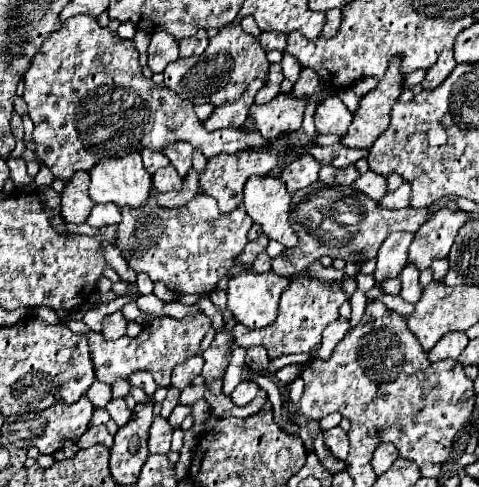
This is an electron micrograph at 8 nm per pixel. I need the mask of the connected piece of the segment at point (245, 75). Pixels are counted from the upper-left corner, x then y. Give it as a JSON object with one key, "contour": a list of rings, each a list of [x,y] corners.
{"contour":[[[228,26],[220,30],[214,38],[210,38],[208,48],[200,56],[178,58],[166,66],[164,84],[174,90],[180,98],[190,100],[192,104],[212,104],[222,106],[226,102],[234,102],[248,88],[254,78],[268,78],[266,52],[262,50],[258,38],[240,30],[240,26]]]}

